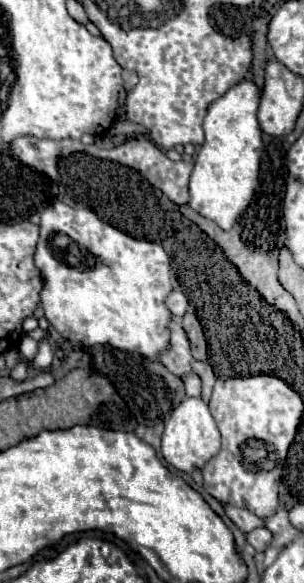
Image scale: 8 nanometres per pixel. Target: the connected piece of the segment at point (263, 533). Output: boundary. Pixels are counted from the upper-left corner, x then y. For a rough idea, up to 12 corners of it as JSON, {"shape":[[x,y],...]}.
{"shape":[[257,527],[245,535],[255,551],[265,551],[271,543],[271,531]]}

